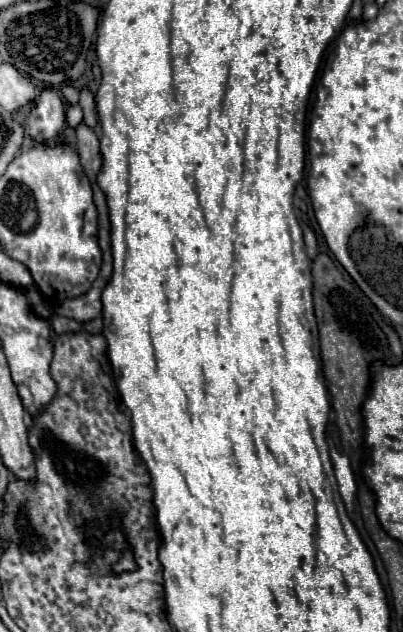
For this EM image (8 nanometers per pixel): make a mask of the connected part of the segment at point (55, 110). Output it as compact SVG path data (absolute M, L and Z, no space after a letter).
M42 89L34 103L32 115L26 119L30 137L34 141L44 143L56 137L58 131L62 131L64 123L66 123L66 117L64 117L62 99L54 89Z

